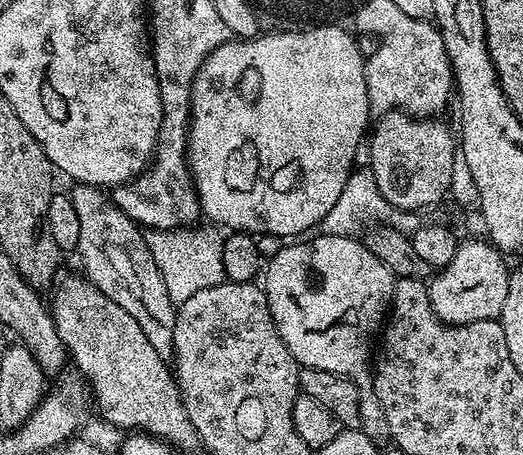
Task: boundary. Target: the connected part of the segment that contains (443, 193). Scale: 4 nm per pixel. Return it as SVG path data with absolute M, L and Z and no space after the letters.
M388 111L379 116L371 128L370 169L374 173L374 181L378 181L378 193L382 193L396 211L420 213L423 207L432 207L449 198L450 175L458 143L453 128L451 131L440 121L436 117L418 119L405 111Z

